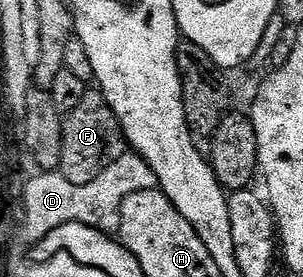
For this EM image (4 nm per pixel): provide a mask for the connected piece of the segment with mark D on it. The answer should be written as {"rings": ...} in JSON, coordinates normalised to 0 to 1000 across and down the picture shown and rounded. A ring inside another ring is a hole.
{"rings":[[[422,549],[386,563],[320,650],[294,664],[241,664],[191,621],[129,621],[119,643],[92,639],[76,679],[76,773],[89,787],[89,859],[102,881],[125,881],[162,838],[231,801],[281,809],[337,845],[366,852],[399,809],[399,736],[439,708],[439,693],[492,693],[525,668],[518,621],[462,556]]]}

